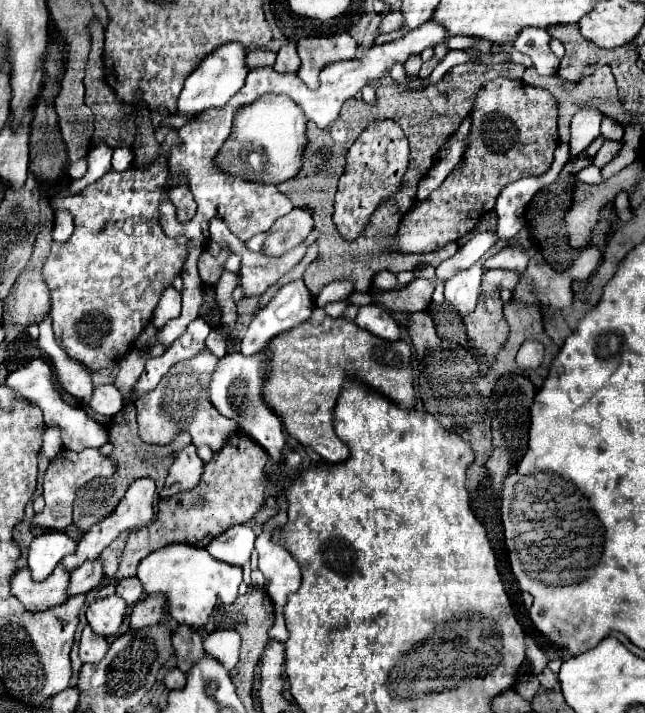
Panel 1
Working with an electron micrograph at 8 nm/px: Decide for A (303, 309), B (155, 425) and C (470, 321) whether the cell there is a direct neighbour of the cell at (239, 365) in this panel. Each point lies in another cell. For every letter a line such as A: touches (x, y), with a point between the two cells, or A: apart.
A: touches (250, 355)
B: touches (212, 404)
C: apart

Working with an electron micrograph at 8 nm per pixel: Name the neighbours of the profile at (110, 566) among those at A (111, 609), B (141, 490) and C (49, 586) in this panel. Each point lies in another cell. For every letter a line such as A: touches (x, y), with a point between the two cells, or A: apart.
A: apart
B: touches (112, 541)
C: apart

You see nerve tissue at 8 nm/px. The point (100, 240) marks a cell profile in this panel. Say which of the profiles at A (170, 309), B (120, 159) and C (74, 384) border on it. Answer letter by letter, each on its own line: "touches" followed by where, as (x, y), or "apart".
A: touches (157, 301)
B: touches (121, 170)
C: touches (64, 349)

